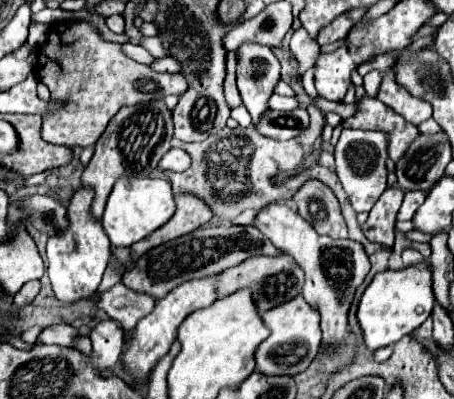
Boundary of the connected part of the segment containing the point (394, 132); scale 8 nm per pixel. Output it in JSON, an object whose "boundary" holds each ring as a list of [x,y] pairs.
{"boundary":[[[369,96],[357,102],[357,114],[345,120],[343,126],[359,130],[381,130],[389,134],[387,154],[393,162],[397,162],[403,156],[403,150],[407,150],[411,138],[419,136],[419,130],[413,124],[403,120],[389,106],[383,106],[383,102],[379,102],[377,98]]]}

